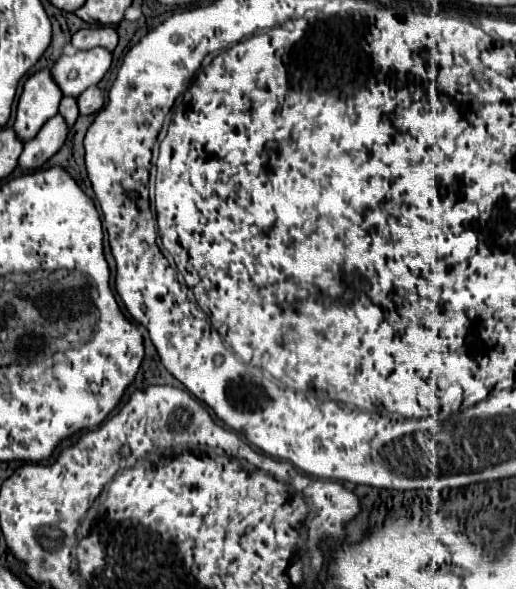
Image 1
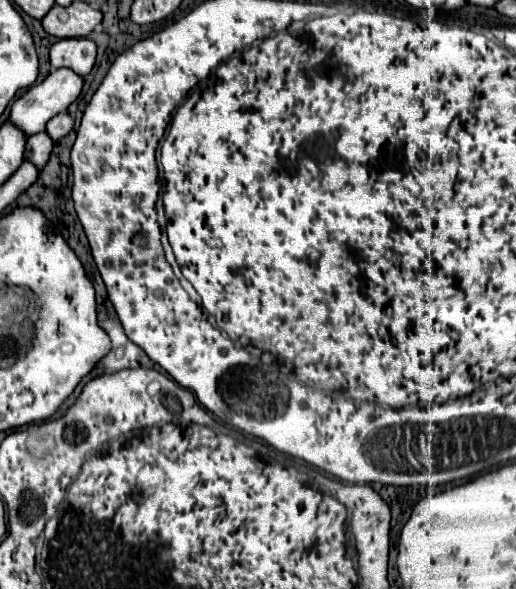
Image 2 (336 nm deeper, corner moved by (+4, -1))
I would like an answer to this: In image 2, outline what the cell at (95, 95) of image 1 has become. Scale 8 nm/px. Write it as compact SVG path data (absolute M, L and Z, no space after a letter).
M62 112L62 114L56 114L48 124L46 124L46 134L58 142L60 138L64 138L74 126L74 118L68 114L68 112Z

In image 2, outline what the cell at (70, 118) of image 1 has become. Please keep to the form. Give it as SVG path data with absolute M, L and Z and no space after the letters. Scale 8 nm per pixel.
M46 132L34 134L26 140L26 152L30 154L30 158L26 158L28 162L32 162L38 170L42 170L50 158L54 142L50 140L50 136L46 136Z

